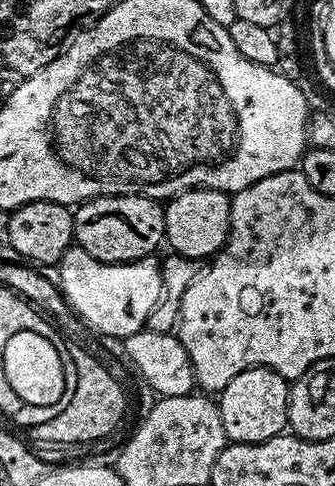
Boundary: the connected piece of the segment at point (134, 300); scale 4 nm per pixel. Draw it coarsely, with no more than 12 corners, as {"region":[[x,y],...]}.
{"region":[[74,244],[57,285],[96,333],[124,340],[160,300],[154,256],[101,262]]}

